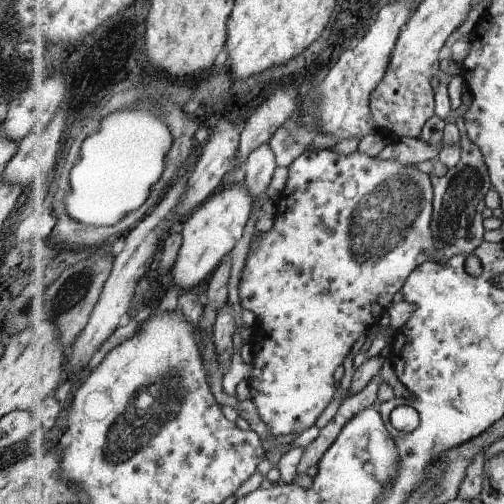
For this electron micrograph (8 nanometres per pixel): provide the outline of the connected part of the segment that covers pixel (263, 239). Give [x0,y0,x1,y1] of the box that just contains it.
[238,149,447,436]

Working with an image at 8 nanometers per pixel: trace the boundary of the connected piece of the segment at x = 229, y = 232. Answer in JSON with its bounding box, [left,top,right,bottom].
[171,182,255,291]

